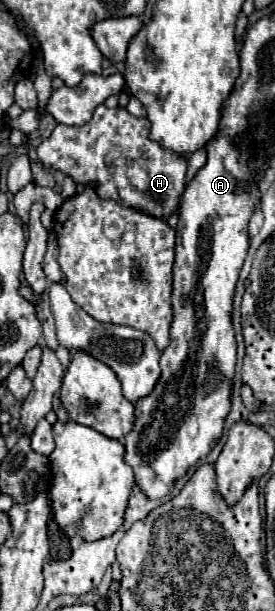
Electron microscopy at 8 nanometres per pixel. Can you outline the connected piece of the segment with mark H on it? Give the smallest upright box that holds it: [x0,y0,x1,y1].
[37,105,187,221]

